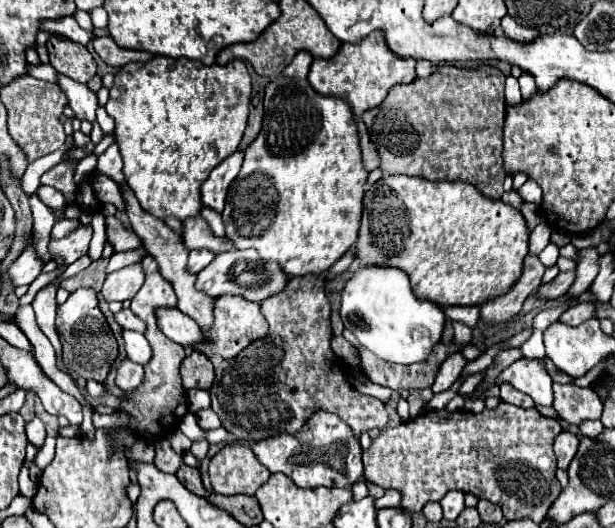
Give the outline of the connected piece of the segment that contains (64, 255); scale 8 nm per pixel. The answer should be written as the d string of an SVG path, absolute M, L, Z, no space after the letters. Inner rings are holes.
M81 225L69 237L63 237L59 241L51 239L49 253L51 253L51 257L59 255L67 265L71 265L73 261L77 261L79 257L83 257L87 253L91 235L93 235L93 227L91 225Z

